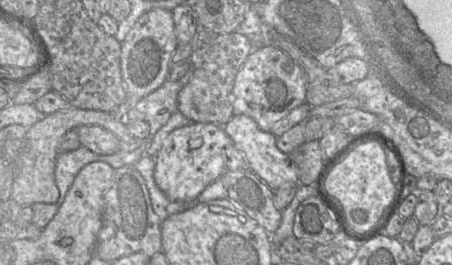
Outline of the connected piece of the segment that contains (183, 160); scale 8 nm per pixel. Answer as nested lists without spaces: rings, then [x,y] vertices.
[[[192,122],[176,128],[164,139],[156,156],[154,179],[160,190],[172,201],[191,201],[225,171],[223,148],[233,144],[223,126]]]

